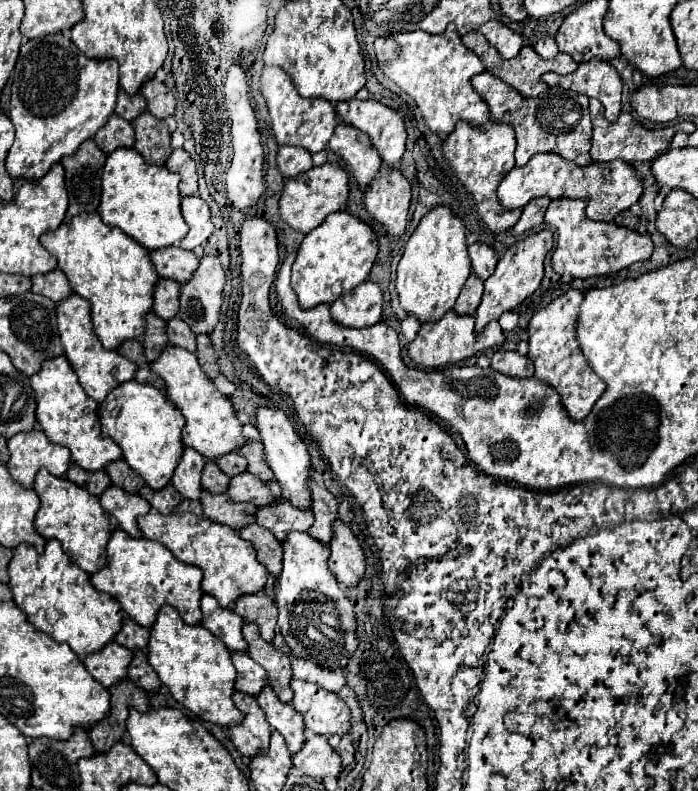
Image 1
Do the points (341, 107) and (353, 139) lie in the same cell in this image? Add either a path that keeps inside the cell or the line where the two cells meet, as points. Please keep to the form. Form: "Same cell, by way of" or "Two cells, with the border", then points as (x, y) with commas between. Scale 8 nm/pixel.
Two cells, with the border (340, 122), (353, 126), (367, 134), (371, 143), (379, 152), (383, 165)

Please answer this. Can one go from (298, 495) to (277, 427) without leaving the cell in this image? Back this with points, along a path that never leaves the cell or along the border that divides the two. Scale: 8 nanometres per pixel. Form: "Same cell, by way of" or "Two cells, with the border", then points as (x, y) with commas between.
Same cell, by way of (291, 462)

